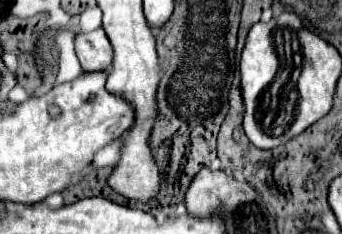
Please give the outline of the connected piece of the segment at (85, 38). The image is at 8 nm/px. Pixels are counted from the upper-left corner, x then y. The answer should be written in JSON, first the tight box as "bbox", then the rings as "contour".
{"bbox":[75,28,113,72],"contour":[[[103,28],[77,34],[75,52],[85,72],[109,72],[113,66],[113,46]]]}

